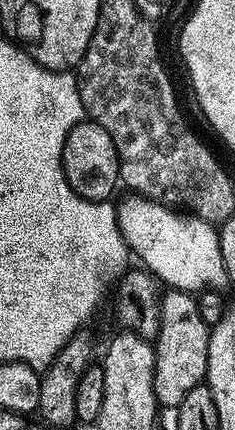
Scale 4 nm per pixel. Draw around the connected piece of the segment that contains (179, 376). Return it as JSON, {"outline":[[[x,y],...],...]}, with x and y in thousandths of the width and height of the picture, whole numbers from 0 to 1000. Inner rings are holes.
{"outline":[[[745,672],[689,688],[681,770],[651,795],[660,814],[660,870],[651,900],[660,930],[681,944],[757,947],[770,928],[821,909],[821,900],[868,893],[889,835],[889,788],[898,765],[855,742],[847,702],[826,688]]]}

